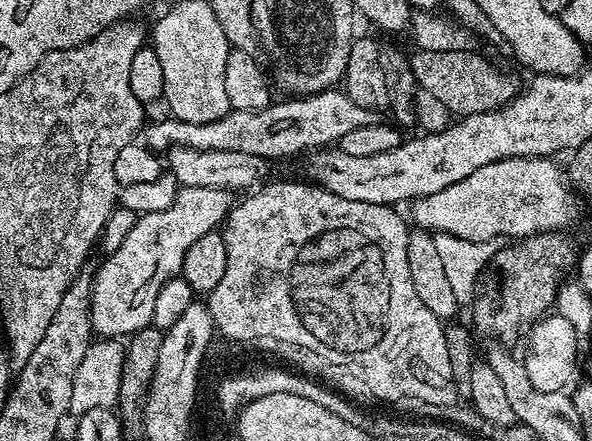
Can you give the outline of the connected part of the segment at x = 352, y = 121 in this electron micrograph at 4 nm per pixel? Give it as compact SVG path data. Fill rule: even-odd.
M341 89L320 91L318 95L285 97L282 100L282 103L270 102L269 106L258 111L230 109L223 117L206 123L188 123L172 117L157 119L154 123L149 121L143 127L143 142L158 153L168 152L174 147L223 149L227 153L247 153L262 161L269 161L283 159L299 151L308 152L310 149L325 149L340 144L341 138L351 133L351 129L363 129L363 125L371 125L379 119L378 112L355 105L355 101L351 101L351 97L347 97Z

